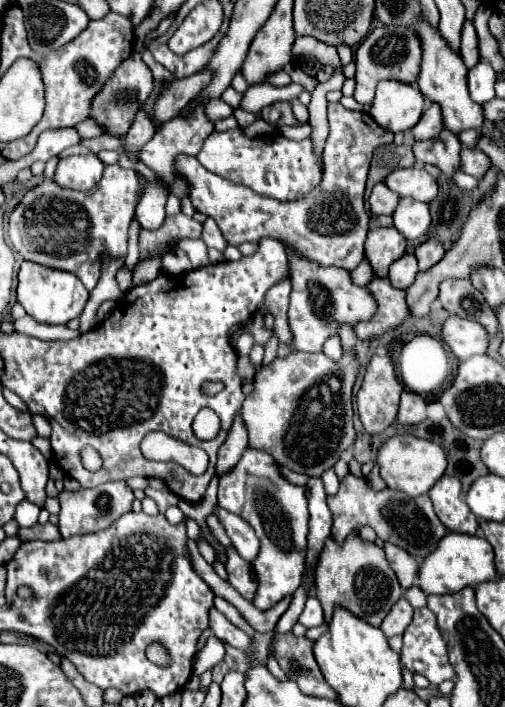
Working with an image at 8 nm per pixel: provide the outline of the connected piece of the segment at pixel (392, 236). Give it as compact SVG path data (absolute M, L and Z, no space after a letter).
M372 228L364 246L366 260L370 262L374 276L384 278L392 262L396 262L406 250L406 238L396 228Z

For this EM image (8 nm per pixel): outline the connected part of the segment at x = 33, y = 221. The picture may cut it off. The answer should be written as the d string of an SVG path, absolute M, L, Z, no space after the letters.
M106 168L106 176L102 176L100 184L94 192L74 192L60 188L52 180L44 180L36 188L28 190L16 210L8 220L8 236L12 246L22 254L24 260L32 260L50 268L66 270L76 274L86 290L92 290L100 278L100 252L104 248L104 256L126 256L128 244L128 224L134 216L134 208L138 204L138 178L134 170L128 168Z

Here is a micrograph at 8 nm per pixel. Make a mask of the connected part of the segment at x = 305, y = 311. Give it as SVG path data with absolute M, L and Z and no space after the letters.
M284 244L288 262L290 262L290 308L288 308L288 324L292 328L292 344L290 350L296 352L318 352L324 340L338 332L340 322L356 324L358 320L368 320L376 312L376 302L366 288L356 286L350 280L350 274L340 268L324 268L314 264L306 256L296 256L288 244Z

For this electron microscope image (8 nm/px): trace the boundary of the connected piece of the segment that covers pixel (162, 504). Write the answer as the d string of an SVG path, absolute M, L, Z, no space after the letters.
M148 486L144 492L146 492L146 496L150 496L150 498L152 498L152 500L158 504L158 510L160 510L160 514L164 514L168 506L176 506L176 504L180 502L180 498L178 498L174 492L170 492L168 488L154 490L154 488L150 488L150 486Z

